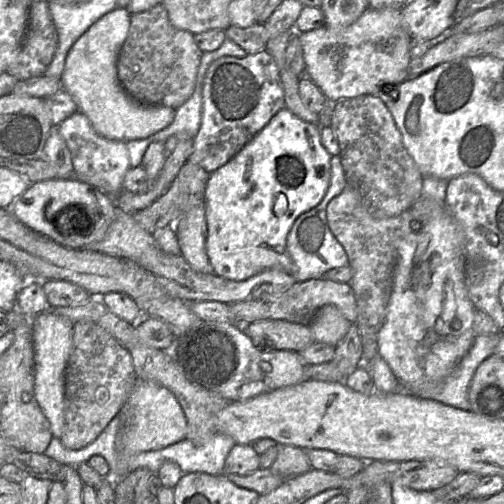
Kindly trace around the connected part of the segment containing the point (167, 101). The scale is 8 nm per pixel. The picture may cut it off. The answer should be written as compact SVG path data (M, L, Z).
M158 3L146 11L131 14L128 36L118 56L118 78L126 93L139 104L177 109L194 91L202 55L194 35L174 27L167 9Z

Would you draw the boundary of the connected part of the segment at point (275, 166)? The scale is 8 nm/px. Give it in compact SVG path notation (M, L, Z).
M283 107L275 114L264 128L256 134L232 159L214 171L208 180L204 201L206 207L206 252L213 269L213 274L233 281L244 281L263 272L286 272L293 263L286 247L287 236L296 219L319 204L324 197L330 183L331 155L320 141L320 126L305 122Z

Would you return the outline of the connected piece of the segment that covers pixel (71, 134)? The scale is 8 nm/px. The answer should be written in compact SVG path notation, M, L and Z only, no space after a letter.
M80 110L73 113L57 126L72 156L75 177L106 195L124 190L123 181L131 167L127 142L112 140L98 134L89 118Z

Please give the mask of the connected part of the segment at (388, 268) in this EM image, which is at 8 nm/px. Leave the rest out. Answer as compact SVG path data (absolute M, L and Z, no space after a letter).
M348 184L327 207L328 226L343 246L352 269L349 282L357 306L368 325L377 331L383 324L393 288L393 274L400 239L410 232L410 213L406 210L391 218L375 218L364 205L359 190Z

